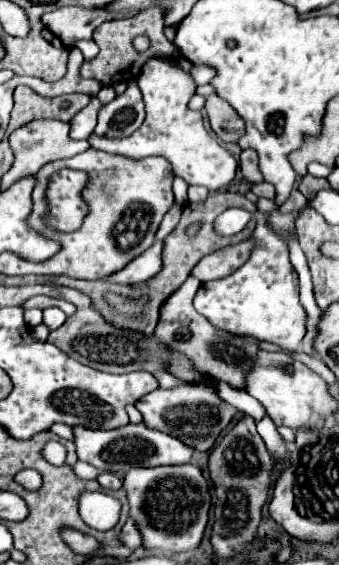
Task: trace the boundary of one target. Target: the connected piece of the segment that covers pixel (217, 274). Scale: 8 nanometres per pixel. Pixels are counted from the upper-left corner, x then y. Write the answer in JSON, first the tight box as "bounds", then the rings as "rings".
{"bounds":[192,238,256,282],"rings":[[[250,238],[246,242],[216,250],[216,252],[204,256],[192,274],[200,282],[224,278],[238,270],[250,258],[250,250],[254,250],[254,244],[256,244],[254,238]]]}

